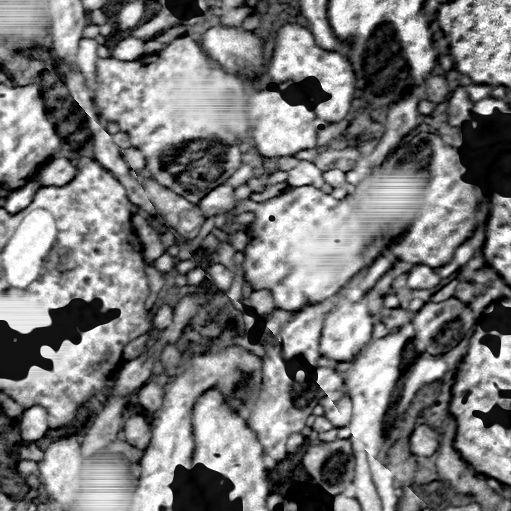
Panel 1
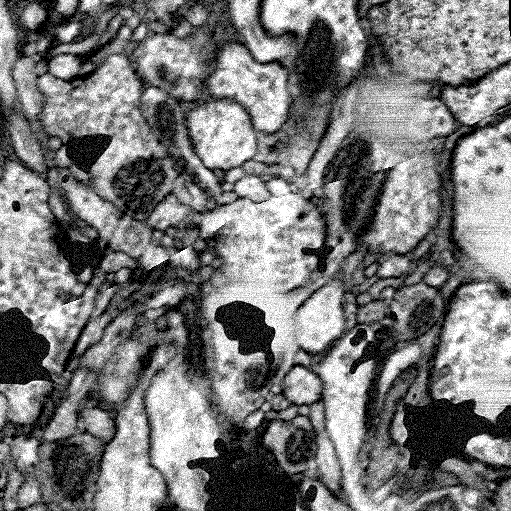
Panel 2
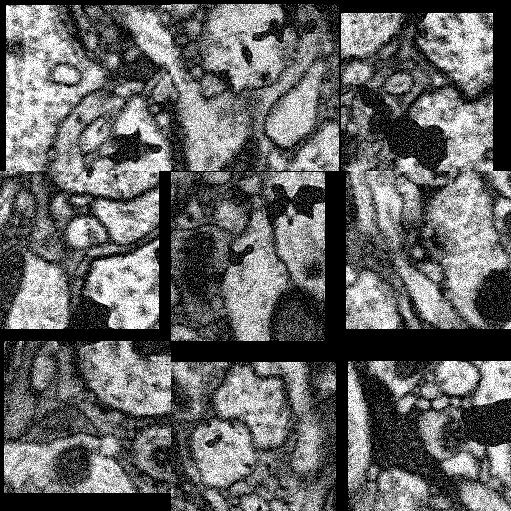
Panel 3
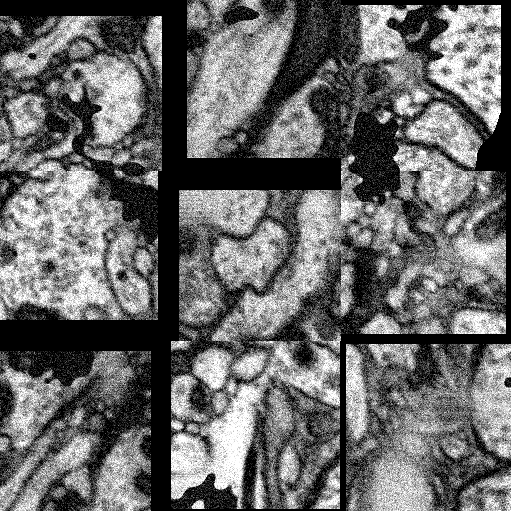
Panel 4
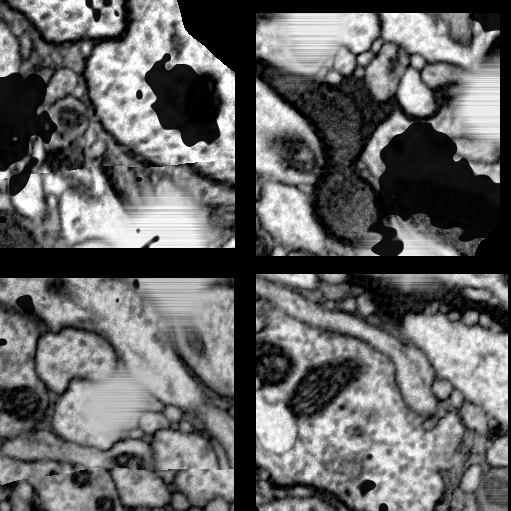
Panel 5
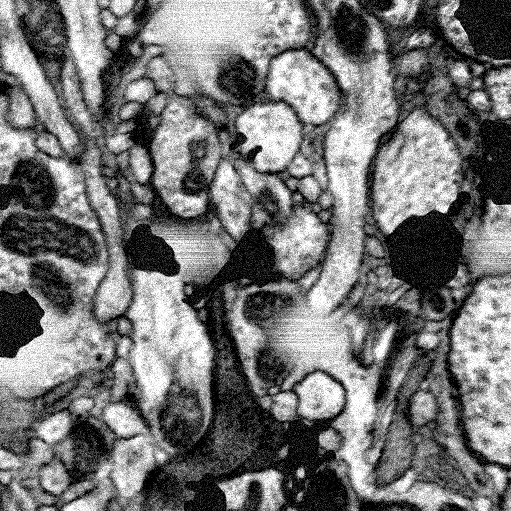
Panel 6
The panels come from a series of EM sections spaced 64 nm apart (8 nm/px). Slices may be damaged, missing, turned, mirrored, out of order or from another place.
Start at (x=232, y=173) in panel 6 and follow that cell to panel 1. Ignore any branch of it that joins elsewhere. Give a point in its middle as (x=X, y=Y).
(x=224, y=198)

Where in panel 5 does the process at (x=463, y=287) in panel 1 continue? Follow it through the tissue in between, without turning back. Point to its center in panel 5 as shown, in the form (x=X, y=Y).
(x=62, y=82)

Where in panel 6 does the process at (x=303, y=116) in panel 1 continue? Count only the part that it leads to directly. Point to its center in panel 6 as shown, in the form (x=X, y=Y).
(x=269, y=135)

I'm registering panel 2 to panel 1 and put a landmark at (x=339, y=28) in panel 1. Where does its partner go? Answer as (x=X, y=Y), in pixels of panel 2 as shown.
(x=274, y=37)

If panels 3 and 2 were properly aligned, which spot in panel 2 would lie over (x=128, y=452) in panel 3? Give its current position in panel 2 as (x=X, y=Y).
(x=495, y=496)

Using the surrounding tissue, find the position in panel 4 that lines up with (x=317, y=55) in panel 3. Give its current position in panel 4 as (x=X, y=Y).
(x=356, y=432)

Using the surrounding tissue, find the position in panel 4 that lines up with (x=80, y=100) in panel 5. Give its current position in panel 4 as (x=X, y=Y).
(x=462, y=425)

